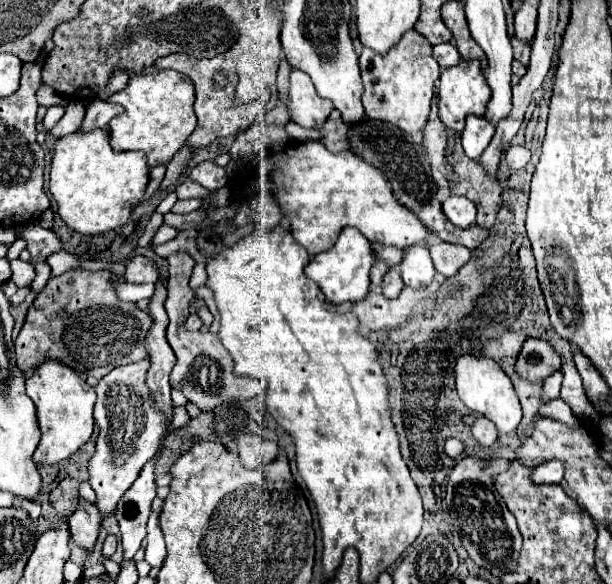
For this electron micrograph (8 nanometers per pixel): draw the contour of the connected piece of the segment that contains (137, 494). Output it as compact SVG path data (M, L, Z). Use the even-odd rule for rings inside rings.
M161 450L151 458L133 486L125 492L125 496L117 504L117 522L121 528L121 542L125 550L125 558L133 558L145 538L145 524L151 514L151 502L155 498L155 466L161 456Z

